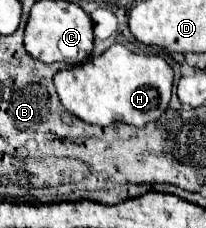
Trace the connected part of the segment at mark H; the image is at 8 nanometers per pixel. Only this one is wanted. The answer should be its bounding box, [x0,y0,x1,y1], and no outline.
[53,45,173,127]

